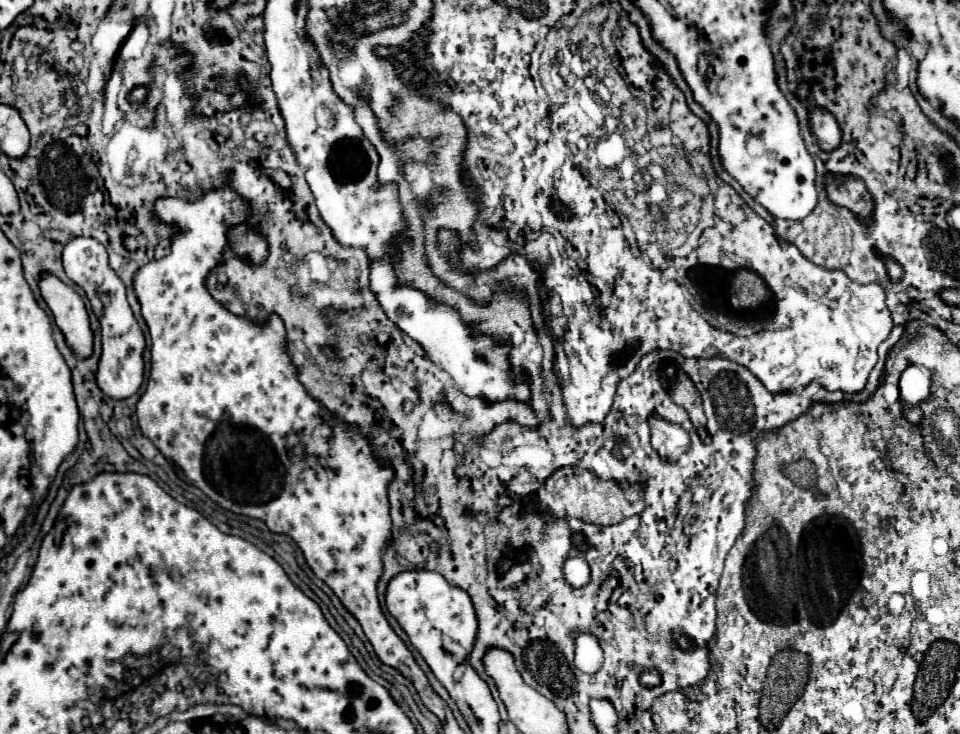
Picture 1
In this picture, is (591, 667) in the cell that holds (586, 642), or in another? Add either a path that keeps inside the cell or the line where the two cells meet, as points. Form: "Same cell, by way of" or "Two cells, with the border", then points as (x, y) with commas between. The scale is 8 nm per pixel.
Same cell, by way of (588, 655)

